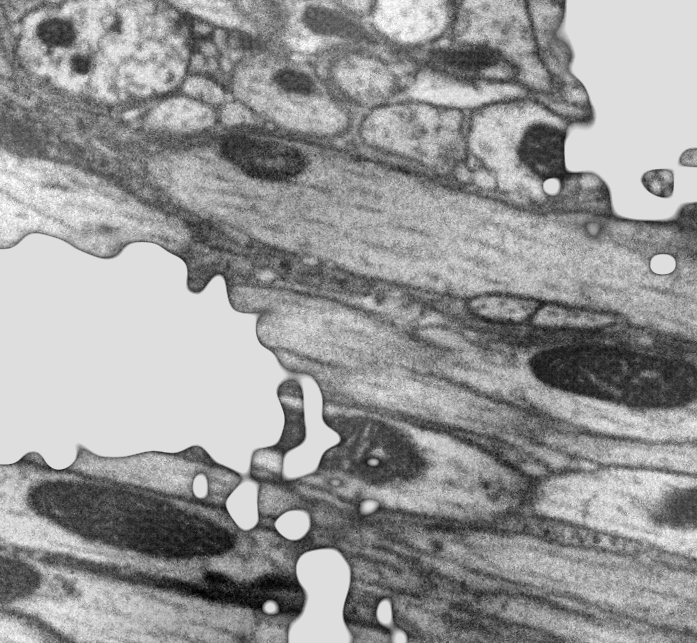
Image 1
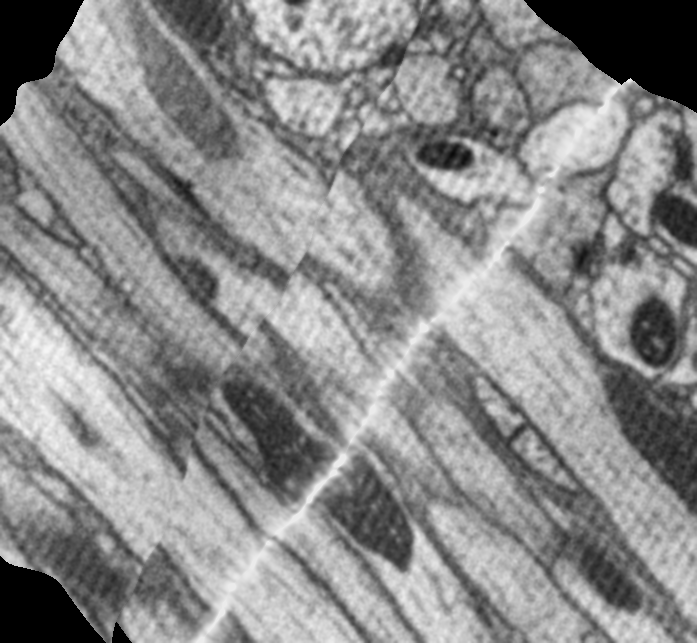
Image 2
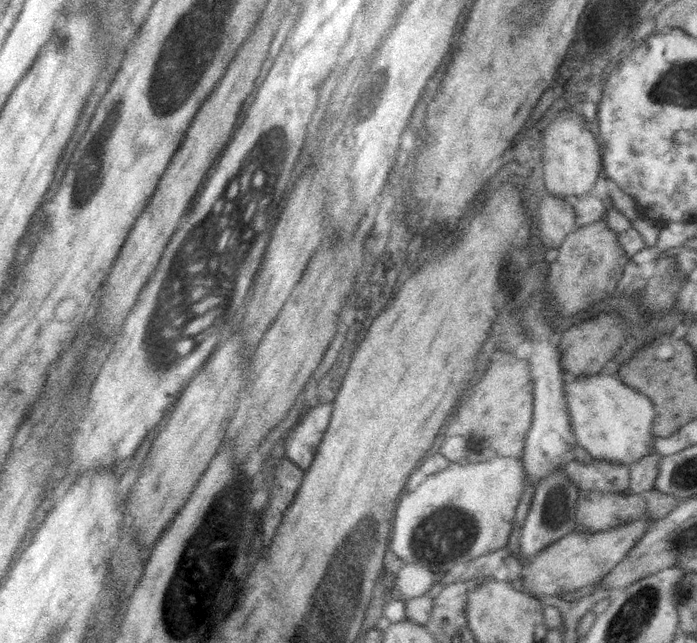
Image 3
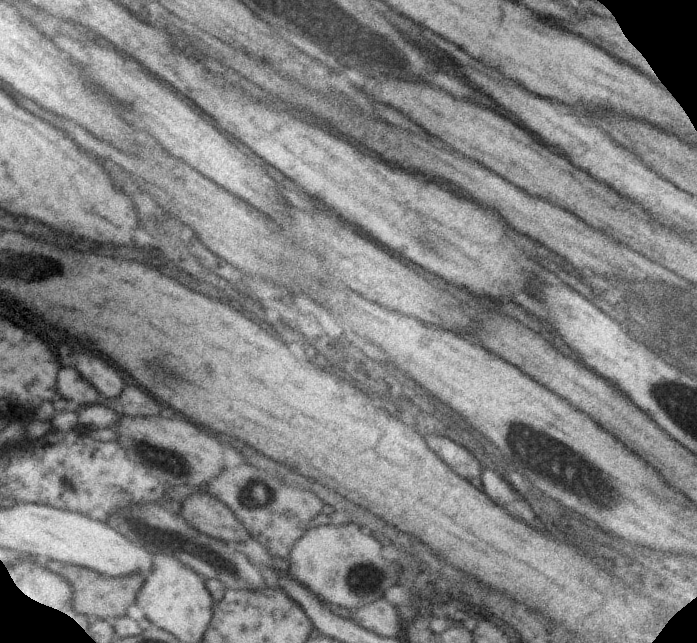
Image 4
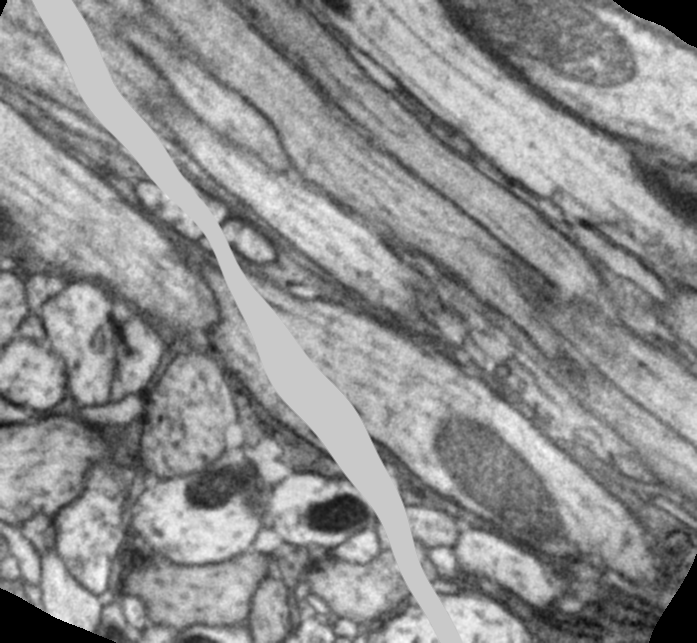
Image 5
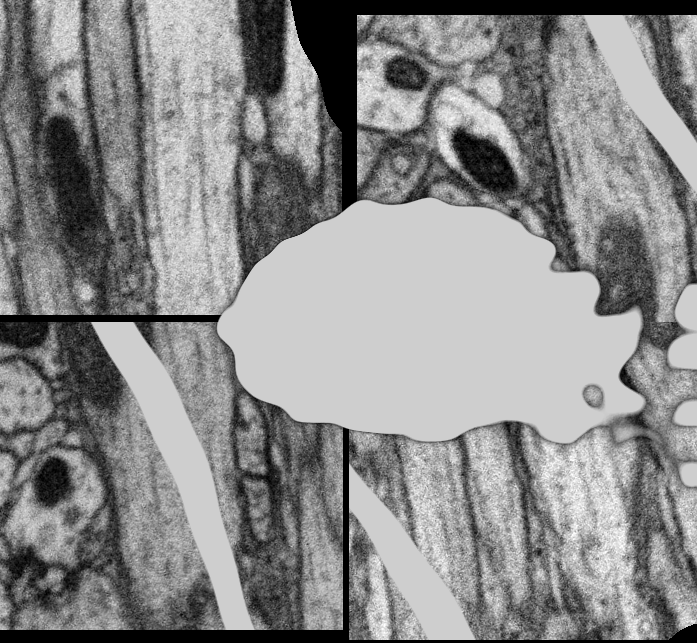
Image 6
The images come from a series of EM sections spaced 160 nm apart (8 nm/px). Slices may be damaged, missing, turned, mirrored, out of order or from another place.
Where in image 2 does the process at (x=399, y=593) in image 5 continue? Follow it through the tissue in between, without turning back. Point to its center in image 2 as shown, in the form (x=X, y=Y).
(x=429, y=94)

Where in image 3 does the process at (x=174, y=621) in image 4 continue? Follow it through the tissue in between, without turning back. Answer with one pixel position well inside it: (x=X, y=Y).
(x=611, y=420)

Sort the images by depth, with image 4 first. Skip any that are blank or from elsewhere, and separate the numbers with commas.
4, 1, 3, 2, 6, 5

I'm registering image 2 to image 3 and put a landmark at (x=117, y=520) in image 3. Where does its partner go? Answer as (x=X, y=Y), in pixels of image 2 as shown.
(x=518, y=622)

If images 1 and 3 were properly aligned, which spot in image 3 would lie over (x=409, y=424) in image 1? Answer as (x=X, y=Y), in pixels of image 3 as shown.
(x=221, y=329)

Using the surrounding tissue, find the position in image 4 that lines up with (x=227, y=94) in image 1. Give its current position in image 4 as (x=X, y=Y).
(x=101, y=397)

